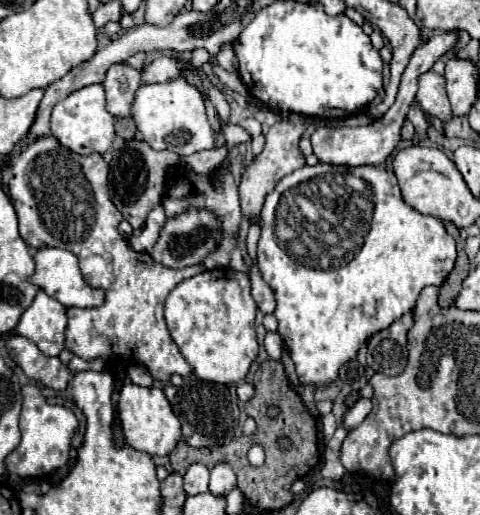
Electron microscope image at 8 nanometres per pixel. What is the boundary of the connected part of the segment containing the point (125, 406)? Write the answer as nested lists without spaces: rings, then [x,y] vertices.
[[[124,384],[124,388],[120,390],[118,414],[126,444],[130,444],[134,450],[148,452],[152,456],[168,456],[176,448],[180,440],[180,420],[174,416],[162,388],[142,388],[136,384]]]

